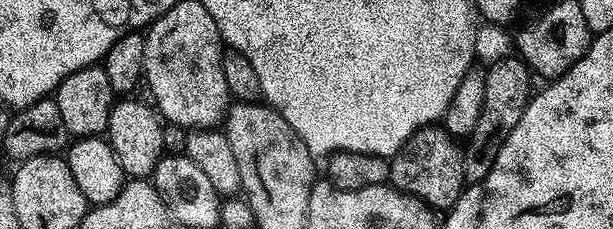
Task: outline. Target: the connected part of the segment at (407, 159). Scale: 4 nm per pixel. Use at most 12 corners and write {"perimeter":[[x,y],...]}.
{"perimeter":[[437,124],[390,161],[396,190],[448,212],[467,186],[462,147]]}

